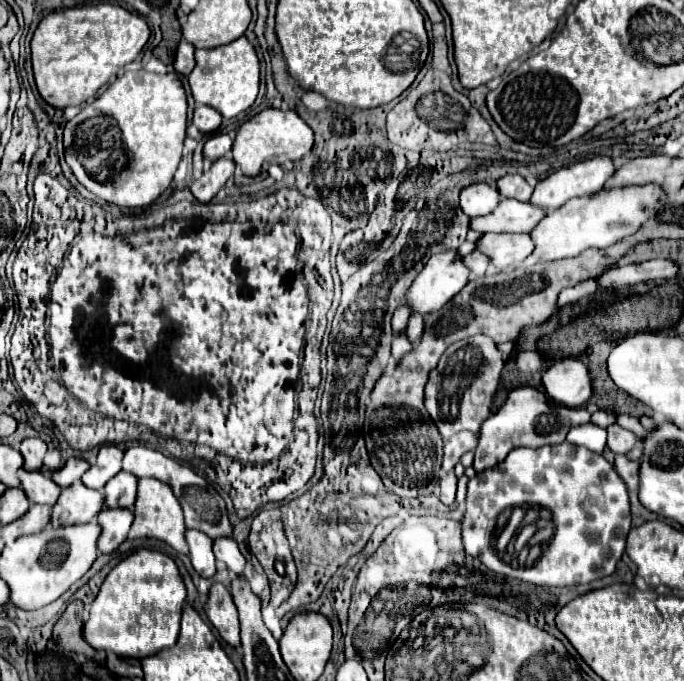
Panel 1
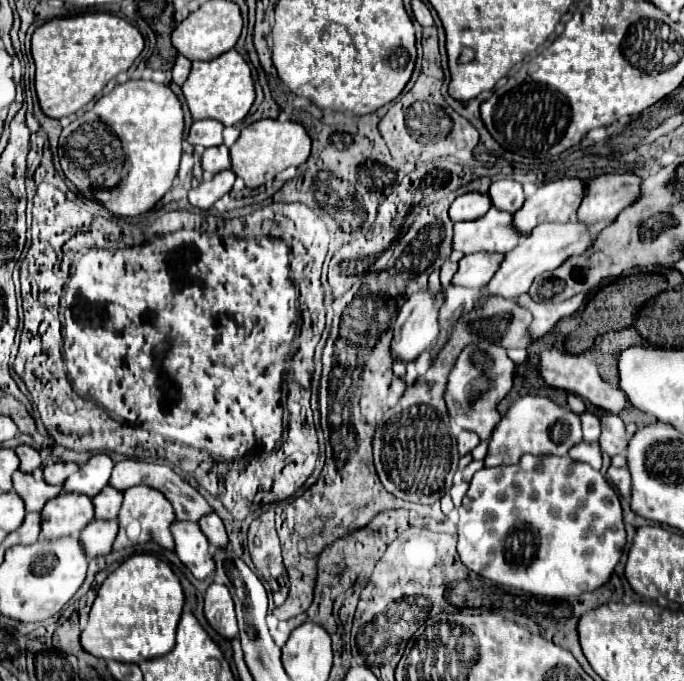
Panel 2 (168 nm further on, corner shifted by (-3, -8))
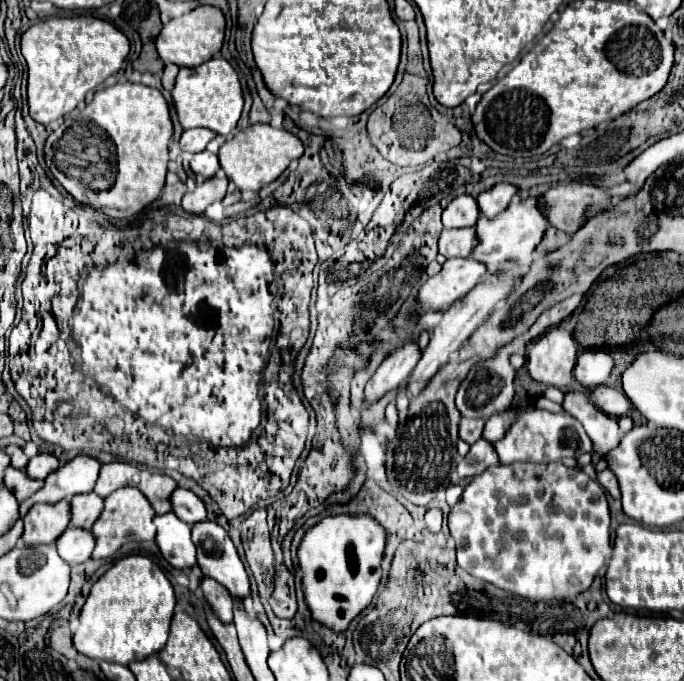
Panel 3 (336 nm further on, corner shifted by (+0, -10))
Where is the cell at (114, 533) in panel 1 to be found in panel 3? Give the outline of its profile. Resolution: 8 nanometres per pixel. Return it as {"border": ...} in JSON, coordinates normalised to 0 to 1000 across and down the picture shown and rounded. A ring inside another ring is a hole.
{"border":[[[101,772],[89,784],[89,796],[83,793],[86,816],[104,831],[113,831],[130,822],[136,814],[136,805],[139,805],[139,784],[133,784],[133,778],[115,778],[110,772]]]}

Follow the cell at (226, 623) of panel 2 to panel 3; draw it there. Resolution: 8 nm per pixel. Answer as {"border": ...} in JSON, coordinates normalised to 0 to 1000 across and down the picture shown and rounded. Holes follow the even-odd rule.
{"border":[[[297,849],[294,869],[297,869],[300,884],[311,896],[311,902],[323,913],[338,916],[338,902],[341,902],[341,878],[338,878],[338,872],[332,872],[332,866],[326,866],[326,860],[320,860],[320,855],[314,855],[311,849]]]}

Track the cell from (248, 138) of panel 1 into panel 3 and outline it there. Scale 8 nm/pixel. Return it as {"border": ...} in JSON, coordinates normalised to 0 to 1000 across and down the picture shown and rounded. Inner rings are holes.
{"border":[[[367,182],[358,191],[352,191],[346,200],[332,206],[320,220],[323,247],[352,282],[382,279],[393,267],[408,261],[425,235],[440,232],[440,229],[443,229],[440,206],[428,194],[399,188],[396,182]]]}

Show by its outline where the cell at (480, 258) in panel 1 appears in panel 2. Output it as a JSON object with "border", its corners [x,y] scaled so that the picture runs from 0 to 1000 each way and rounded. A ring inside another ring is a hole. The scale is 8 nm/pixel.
{"border":[[[652,382],[646,392],[643,394],[643,414],[646,421],[649,420],[661,420],[661,408],[670,394],[668,386],[662,386],[656,382]],[[658,388],[658,389],[655,389]]]}

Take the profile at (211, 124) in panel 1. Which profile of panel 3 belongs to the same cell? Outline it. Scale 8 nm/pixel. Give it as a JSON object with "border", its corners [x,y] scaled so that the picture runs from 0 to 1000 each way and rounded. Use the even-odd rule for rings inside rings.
{"border":[[[279,188],[279,191],[270,191],[268,200],[265,200],[265,220],[268,223],[297,223],[300,214],[317,203],[317,197],[311,191],[297,191],[297,188]]]}

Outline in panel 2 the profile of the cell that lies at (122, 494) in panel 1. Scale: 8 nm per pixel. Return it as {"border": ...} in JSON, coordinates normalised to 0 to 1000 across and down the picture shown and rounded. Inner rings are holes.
{"border":[[[155,714],[135,731],[135,740],[137,740],[137,761],[167,764],[173,758],[173,746],[178,743],[178,722]]]}

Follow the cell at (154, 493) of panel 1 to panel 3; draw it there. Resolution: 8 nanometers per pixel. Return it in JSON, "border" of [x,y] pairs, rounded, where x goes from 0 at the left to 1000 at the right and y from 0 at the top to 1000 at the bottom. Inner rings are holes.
{"border":[[[174,717],[165,725],[159,725],[154,731],[154,746],[151,755],[145,758],[145,764],[139,767],[139,772],[133,775],[133,781],[142,787],[142,802],[136,808],[136,819],[156,819],[162,814],[168,814],[186,793],[227,793],[227,749],[224,743],[215,737],[212,725],[197,720],[197,717]]]}

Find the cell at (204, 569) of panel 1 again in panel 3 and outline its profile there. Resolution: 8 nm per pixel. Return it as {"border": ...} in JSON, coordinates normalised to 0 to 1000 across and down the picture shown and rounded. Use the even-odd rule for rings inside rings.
{"border":[[[250,752],[230,758],[224,767],[230,772],[230,802],[238,819],[262,837],[282,834],[288,828],[288,819],[285,799],[279,793],[279,772],[256,761]]]}

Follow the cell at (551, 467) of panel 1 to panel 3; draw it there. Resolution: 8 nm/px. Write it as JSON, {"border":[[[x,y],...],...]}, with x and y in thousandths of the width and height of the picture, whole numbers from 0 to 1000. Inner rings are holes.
{"border":[[[750,678],[750,681],[730,681],[721,687],[712,687],[706,696],[694,699],[677,720],[674,734],[659,746],[656,752],[656,778],[659,787],[668,796],[668,825],[671,831],[686,840],[689,846],[709,852],[715,858],[721,855],[732,855],[732,858],[721,858],[738,869],[747,869],[753,875],[762,878],[779,878],[779,881],[806,881],[806,878],[835,878],[844,875],[849,869],[855,869],[873,840],[885,831],[887,819],[893,816],[893,755],[890,755],[890,740],[887,740],[887,728],[882,714],[876,714],[876,708],[864,705],[852,690],[838,690],[829,687],[823,678],[806,678],[806,681],[776,681],[776,678]]]}

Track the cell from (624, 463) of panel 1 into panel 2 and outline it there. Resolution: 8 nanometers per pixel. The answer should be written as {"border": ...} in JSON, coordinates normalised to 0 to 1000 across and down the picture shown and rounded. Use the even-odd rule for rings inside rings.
{"border":[[[892,684],[886,693],[886,702],[892,705],[892,711],[918,734],[921,731],[921,696],[915,687],[898,687]]]}

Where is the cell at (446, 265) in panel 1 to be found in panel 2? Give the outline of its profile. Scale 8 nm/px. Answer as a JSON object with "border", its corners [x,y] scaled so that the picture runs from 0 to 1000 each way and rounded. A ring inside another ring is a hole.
{"border":[[[629,426],[599,435],[585,452],[576,473],[576,496],[570,517],[576,529],[602,532],[620,520],[640,493],[640,452],[646,449],[646,429],[632,435]]]}

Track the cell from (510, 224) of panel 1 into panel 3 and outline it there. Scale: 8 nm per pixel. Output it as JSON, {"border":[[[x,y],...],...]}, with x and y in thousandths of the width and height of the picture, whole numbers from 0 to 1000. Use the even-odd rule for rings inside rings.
{"border":[[[662,335],[648,338],[642,349],[642,373],[651,379],[683,379],[697,361],[694,335]]]}

